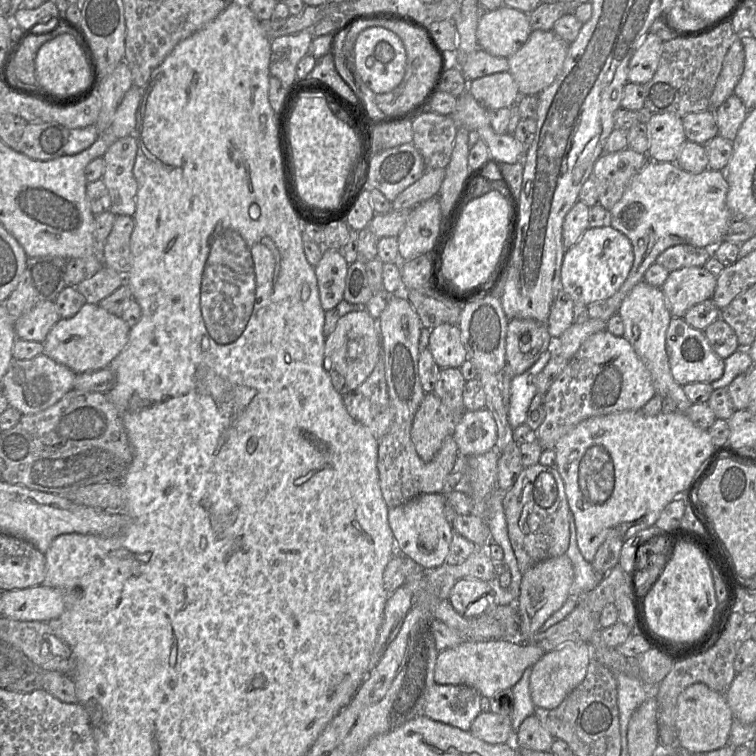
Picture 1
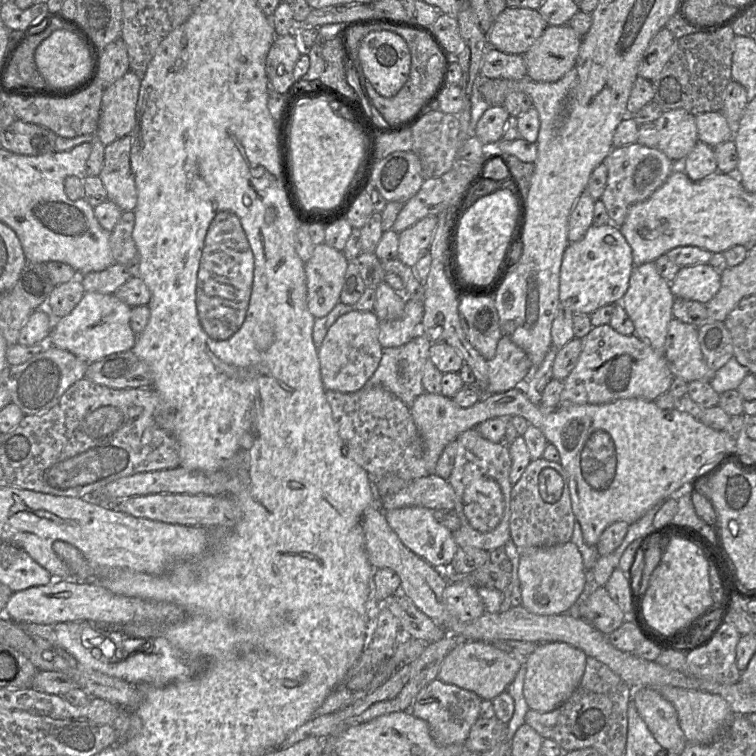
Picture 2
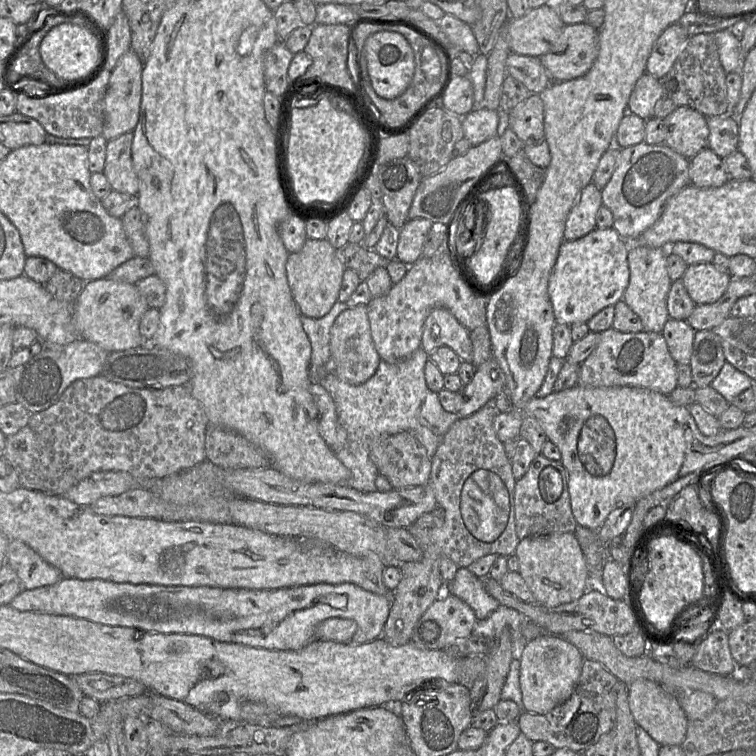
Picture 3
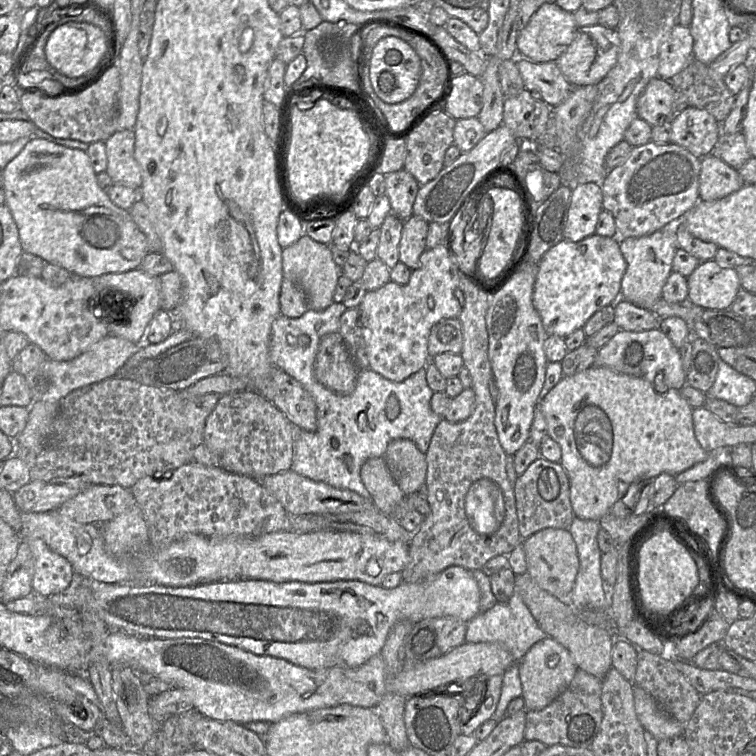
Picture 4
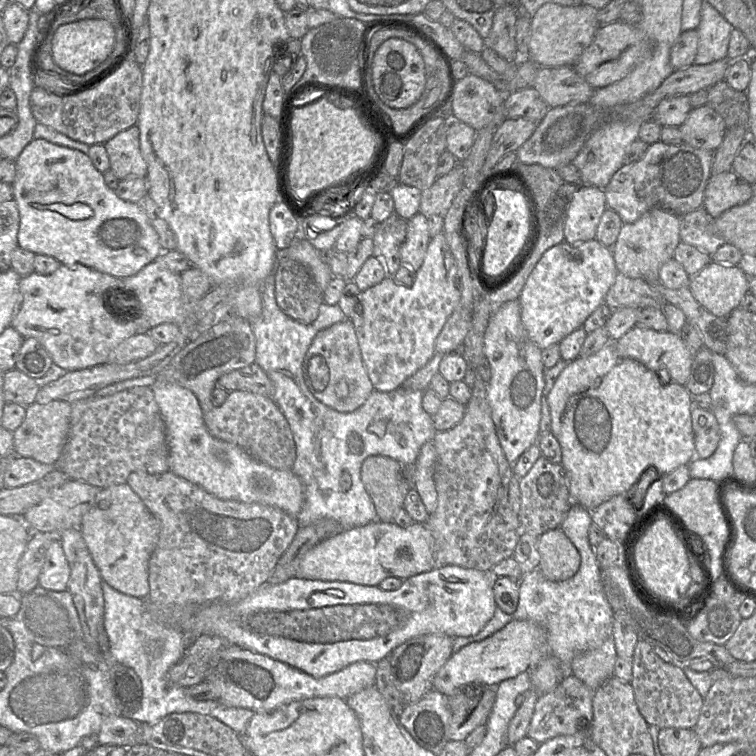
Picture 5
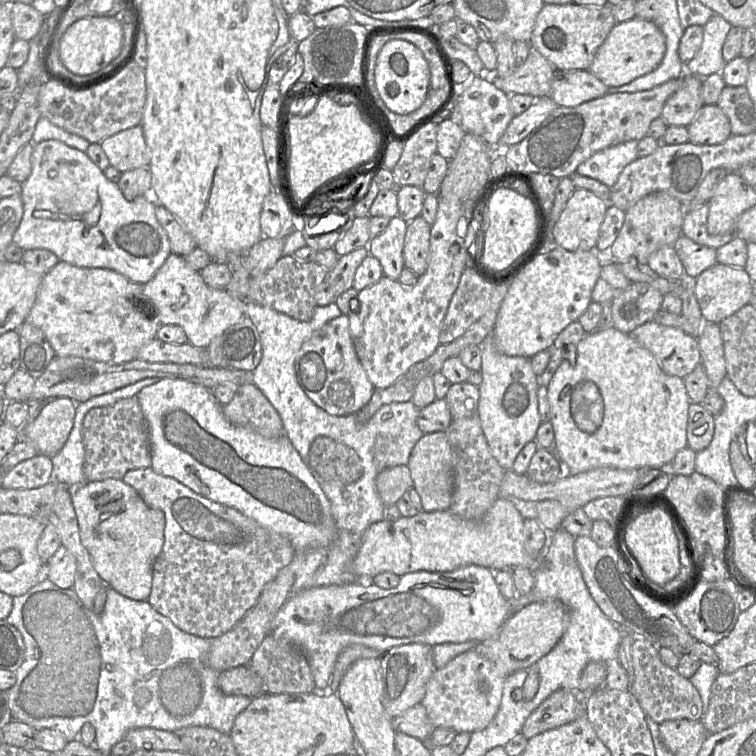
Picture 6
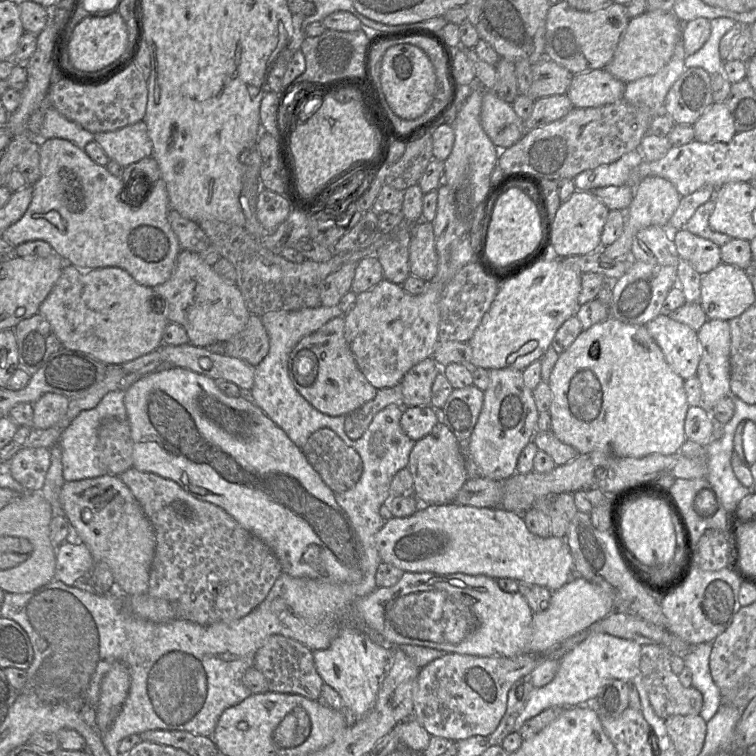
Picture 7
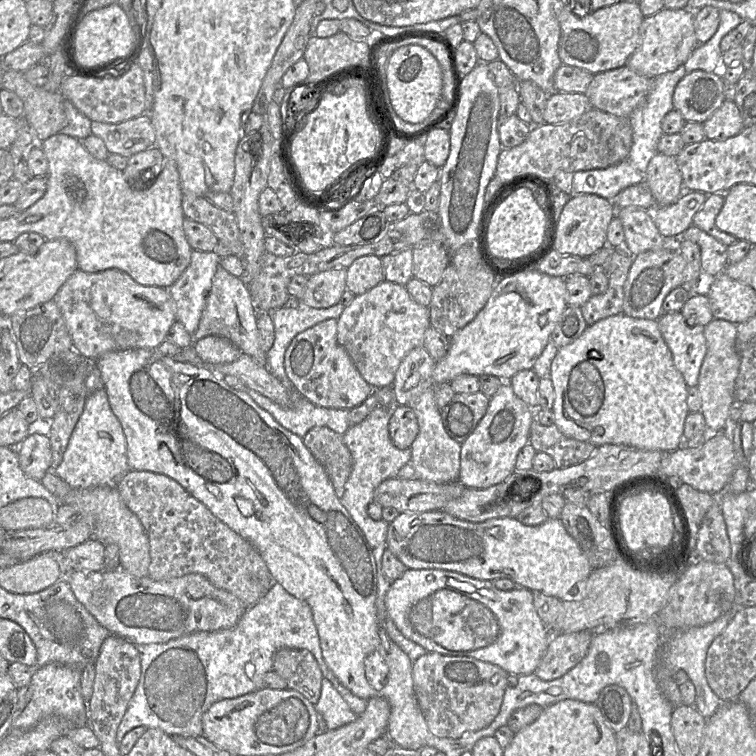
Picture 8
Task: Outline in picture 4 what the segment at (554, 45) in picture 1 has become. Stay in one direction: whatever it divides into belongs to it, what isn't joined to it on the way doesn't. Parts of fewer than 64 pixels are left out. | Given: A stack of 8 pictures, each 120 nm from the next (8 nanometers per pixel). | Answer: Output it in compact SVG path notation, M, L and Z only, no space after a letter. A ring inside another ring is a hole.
M600 24L578 27L566 50L555 60L558 68L574 87L596 85L617 62L619 37L617 30Z

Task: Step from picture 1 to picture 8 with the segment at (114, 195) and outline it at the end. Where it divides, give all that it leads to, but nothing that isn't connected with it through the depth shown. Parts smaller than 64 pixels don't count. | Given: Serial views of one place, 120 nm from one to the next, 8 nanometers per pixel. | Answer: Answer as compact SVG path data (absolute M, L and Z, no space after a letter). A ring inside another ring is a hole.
M148 113L120 123L92 121L92 134L100 137L111 154L130 158L156 146L156 134Z

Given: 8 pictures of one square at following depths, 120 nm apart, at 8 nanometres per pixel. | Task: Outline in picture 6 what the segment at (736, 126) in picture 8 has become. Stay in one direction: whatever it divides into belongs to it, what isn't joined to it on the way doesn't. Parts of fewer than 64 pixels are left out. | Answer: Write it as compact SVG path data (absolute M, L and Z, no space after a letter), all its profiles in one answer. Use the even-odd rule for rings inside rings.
M717 104L704 105L687 130L690 142L701 145L717 145L732 135L729 118Z

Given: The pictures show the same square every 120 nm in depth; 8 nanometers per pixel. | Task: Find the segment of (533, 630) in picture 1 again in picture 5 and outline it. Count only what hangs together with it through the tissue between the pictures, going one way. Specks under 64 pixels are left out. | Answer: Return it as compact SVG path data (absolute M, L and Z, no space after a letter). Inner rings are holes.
M556 528L538 537L540 554L539 570L550 581L559 582L572 578L579 570L581 557L566 534Z

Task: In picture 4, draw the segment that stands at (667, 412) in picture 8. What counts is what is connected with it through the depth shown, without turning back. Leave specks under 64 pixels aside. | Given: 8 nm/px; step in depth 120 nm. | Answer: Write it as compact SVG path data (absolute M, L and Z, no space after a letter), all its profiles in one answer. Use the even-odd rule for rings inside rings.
M591 366L573 376L564 376L544 397L541 404L543 415L547 422L548 435L556 441L562 451L560 464L564 468L570 483L570 501L576 517L586 520L600 520L610 512L612 506L625 495L629 486L635 481L653 480L662 473L677 475L697 463L709 458L710 453L705 451L696 439L692 418L693 408L682 397L680 390L670 388L659 394L649 381L628 374L615 372L607 367Z

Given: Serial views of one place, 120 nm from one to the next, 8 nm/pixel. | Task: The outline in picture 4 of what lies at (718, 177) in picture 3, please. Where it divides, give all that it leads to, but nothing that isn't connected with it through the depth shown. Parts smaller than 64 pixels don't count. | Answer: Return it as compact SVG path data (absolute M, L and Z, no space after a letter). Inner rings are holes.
M710 154L701 158L699 198L715 201L738 191L743 185L738 170L725 163L718 155Z

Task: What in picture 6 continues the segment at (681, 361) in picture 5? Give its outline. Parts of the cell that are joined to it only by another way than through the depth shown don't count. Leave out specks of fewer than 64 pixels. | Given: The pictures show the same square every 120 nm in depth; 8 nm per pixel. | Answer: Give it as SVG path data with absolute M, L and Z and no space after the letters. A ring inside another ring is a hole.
M652 320L629 334L653 354L663 370L672 375L685 378L701 363L698 338L679 328Z

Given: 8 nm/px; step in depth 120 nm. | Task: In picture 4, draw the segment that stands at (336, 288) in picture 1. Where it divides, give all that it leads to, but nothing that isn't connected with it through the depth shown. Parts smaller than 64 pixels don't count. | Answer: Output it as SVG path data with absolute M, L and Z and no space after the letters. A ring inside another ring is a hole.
M303 234L298 241L282 251L283 277L295 283L304 293L310 310L321 311L333 303L333 295L341 268L336 265L331 244L314 241Z

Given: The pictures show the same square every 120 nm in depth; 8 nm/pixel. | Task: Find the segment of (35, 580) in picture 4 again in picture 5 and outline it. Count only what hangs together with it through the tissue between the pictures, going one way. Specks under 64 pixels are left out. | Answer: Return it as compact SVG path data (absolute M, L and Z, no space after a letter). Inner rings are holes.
M54 538L46 552L38 586L51 591L67 590L70 578L70 566L57 538Z

